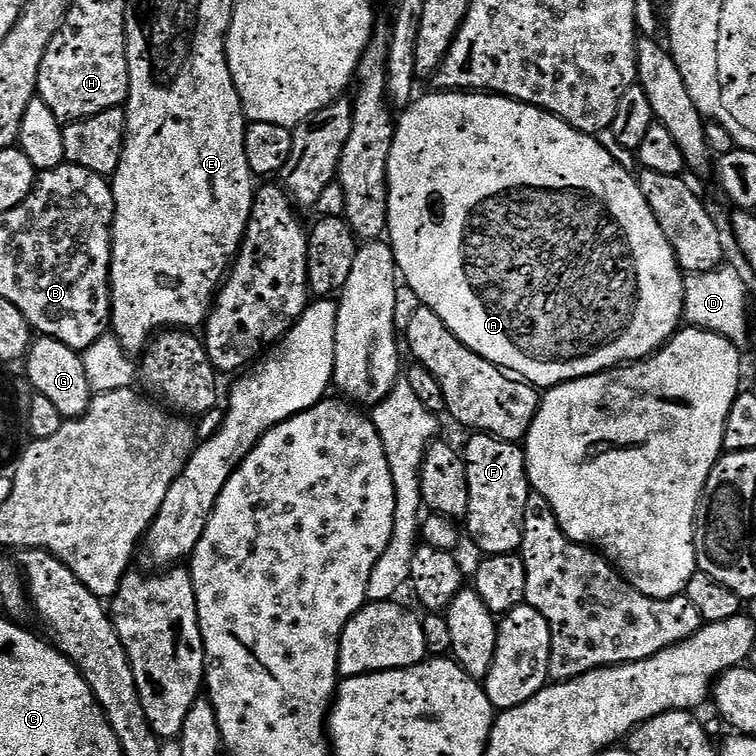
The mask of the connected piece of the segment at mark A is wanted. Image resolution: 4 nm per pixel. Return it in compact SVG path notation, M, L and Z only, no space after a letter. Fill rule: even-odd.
M432 90L429 96L421 95L413 99L407 108L399 113L395 121L396 133L392 139L392 149L390 150L390 162L388 163L388 231L387 239L390 241L393 253L396 255L396 265L399 268L399 275L403 283L408 285L410 290L414 290L420 299L423 307L434 310L438 318L450 331L460 339L474 354L478 354L482 359L495 364L497 368L515 374L519 379L535 386L540 390L554 388L558 384L565 384L578 378L593 376L599 372L606 372L610 368L618 368L626 364L631 364L637 360L644 360L653 352L658 351L663 344L668 343L676 335L684 320L684 281L685 273L681 272L680 264L676 261L674 250L670 242L666 242L666 234L662 234L662 226L654 218L654 210L646 202L646 198L640 189L639 179L635 175L631 176L602 145L599 144L595 135L580 132L577 128L572 128L564 120L559 120L551 112L546 112L542 108L535 108L533 104L524 104L520 100L512 100L508 96L498 96L495 94L485 94L482 92L450 92L447 90Z

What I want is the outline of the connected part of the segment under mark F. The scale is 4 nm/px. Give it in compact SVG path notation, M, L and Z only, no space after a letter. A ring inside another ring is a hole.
M487 434L469 437L468 445L462 448L468 475L467 539L469 536L484 556L519 553L526 518L526 498L530 494L523 447L511 440L500 440Z

